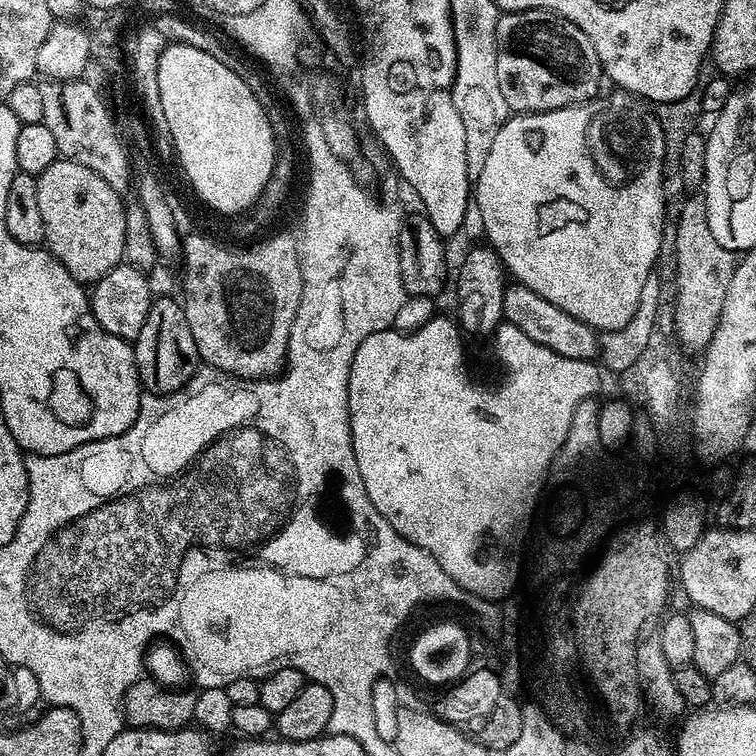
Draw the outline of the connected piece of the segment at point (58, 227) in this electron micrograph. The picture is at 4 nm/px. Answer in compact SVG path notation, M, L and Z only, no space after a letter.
M58 158L36 177L38 207L42 209L44 244L80 284L91 286L124 260L126 204L94 170Z

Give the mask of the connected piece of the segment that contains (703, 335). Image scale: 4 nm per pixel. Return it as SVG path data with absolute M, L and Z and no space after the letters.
M689 195L675 218L677 218L676 268L674 267L677 294L673 314L675 337L681 349L703 350L708 347L716 329L716 320L720 316L722 302L726 298L726 286L730 286L730 278L734 274L738 260L734 253L726 250L726 246L721 246L714 238L710 222L706 218L706 202L703 195Z

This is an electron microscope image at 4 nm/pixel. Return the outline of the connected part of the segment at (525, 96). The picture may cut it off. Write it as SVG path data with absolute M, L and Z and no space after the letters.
M531 8L521 12L505 12L496 27L496 69L498 86L502 86L502 98L506 98L509 109L516 114L529 112L549 112L559 108L569 108L572 104L582 104L593 99L600 88L602 69L590 38L574 22L541 8Z

